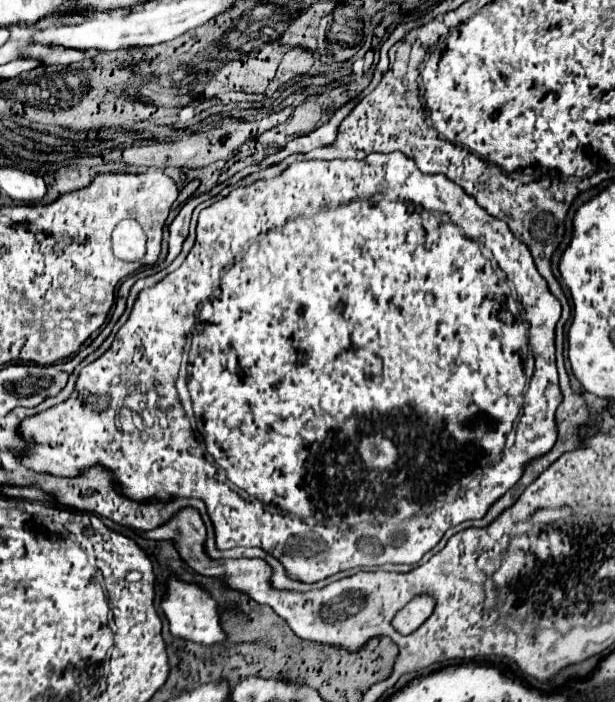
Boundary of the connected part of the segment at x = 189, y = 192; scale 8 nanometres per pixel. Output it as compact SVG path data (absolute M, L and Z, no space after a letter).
M198 178L187 182L183 188L180 190L178 198L173 205L173 207L180 206L183 202L186 202L188 198L192 197L194 192L197 190L197 188L200 186L200 180Z

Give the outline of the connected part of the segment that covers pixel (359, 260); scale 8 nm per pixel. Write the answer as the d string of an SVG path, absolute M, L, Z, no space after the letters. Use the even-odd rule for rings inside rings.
M376 152L376 154L366 156L364 160L294 162L288 166L288 170L282 176L272 178L272 180L258 180L252 186L238 188L238 190L230 192L226 198L214 202L212 206L208 206L200 212L198 228L196 228L196 244L190 250L190 254L186 256L184 264L178 270L174 270L172 274L168 274L164 280L160 280L156 286L146 288L138 294L132 314L130 314L128 322L116 332L116 338L114 338L110 350L106 350L98 360L94 360L92 364L82 368L82 374L76 382L76 392L70 398L70 402L76 400L76 406L66 406L66 402L64 402L64 404L58 404L54 408L48 408L40 414L26 418L20 424L20 432L28 440L36 442L36 446L32 450L24 450L22 464L36 472L50 472L56 476L58 474L60 476L76 476L90 464L104 464L116 472L116 480L118 480L122 492L137 502L149 502L154 498L164 500L170 496L202 498L206 502L208 514L214 522L218 548L226 550L226 548L234 548L234 546L262 546L264 550L270 550L270 554L280 558L280 562L284 564L286 572L292 578L298 578L302 582L318 582L318 580L324 580L336 572L360 568L360 566L418 564L420 558L440 542L440 538L444 536L444 532L448 528L458 526L464 520L482 518L486 514L486 510L490 508L490 504L496 502L502 494L506 494L520 480L524 464L530 458L546 454L554 446L554 442L556 442L554 412L556 412L558 404L562 402L562 394L560 394L560 386L558 386L558 370L556 370L556 360L554 360L554 328L556 328L558 320L560 320L560 302L552 296L552 292L548 290L548 284L544 284L544 278L536 272L530 250L512 236L506 222L492 218L484 208L480 208L476 204L476 200L472 196L468 196L458 184L448 180L444 174L420 172L416 162L406 158L402 152L392 152L392 154ZM530 364L534 365L534 374L530 377L528 390L524 394L524 386L526 386L524 365ZM522 400L524 400L524 412L518 422L516 442L512 448L504 450L506 434L512 430L512 424L520 412ZM194 412L196 412L196 418L202 420L202 422L198 422L198 432L204 438L206 448L204 448L204 442L198 440L196 430L192 428L190 418L195 418ZM158 414L166 414L166 418L168 418L168 428L164 430L164 436L160 440L154 438L154 432L150 426L150 424L160 424ZM136 428L140 430L142 440L146 444L154 444L154 452L148 452L148 448L144 448L144 444L136 444L136 432L138 432ZM462 448L464 448L464 456L466 456L464 460L468 460L468 466L472 464L476 468L486 468L498 456L502 456L502 458L498 458L496 462L492 462L492 466L488 470L484 470L484 476L480 476L478 484L468 486L462 482L462 472L454 474L452 464L448 462L448 454L456 452L456 456L460 458ZM206 450L214 456L218 466L226 468L228 480L232 484L240 486L242 490L246 490L250 496L256 496L258 500L242 498L228 484L220 482L214 460L212 460L212 456L208 456ZM276 506L280 506L284 512L292 512L294 516L304 518L306 522L316 522L318 528L310 526L310 534L312 534L310 536L310 554L304 554L302 539L296 539L296 536L284 536L284 522L288 522L288 516L284 516L284 512Z

